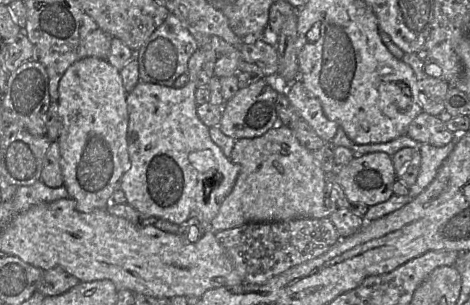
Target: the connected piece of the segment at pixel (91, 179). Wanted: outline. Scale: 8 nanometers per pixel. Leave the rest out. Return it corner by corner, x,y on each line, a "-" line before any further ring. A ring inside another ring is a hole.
86,57
73,63
63,74
58,85
58,111
61,130
57,139
60,149
60,166
69,197
76,202
76,209
88,213
106,209
122,175
130,167
127,130
127,94
120,71
106,59

